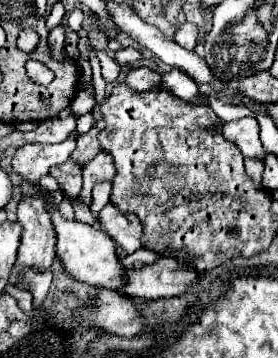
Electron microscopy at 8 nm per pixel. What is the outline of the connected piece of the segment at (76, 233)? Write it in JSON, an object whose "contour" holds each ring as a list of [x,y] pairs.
{"contour":[[[52,210],[50,218],[56,232],[56,256],[64,264],[66,272],[78,282],[110,290],[122,290],[126,280],[124,280],[124,266],[116,256],[116,242],[96,226],[82,224],[76,220],[66,220],[64,216],[60,216],[58,210]]]}

